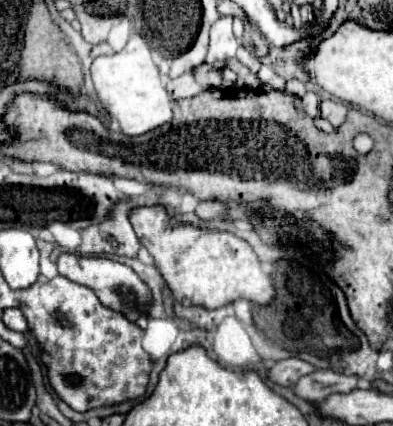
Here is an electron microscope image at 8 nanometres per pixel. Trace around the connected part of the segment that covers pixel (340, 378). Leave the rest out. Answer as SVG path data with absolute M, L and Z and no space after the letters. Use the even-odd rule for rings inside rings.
M318 369L312 375L302 377L294 385L294 391L298 397L306 401L322 403L332 393L348 393L354 391L356 387L358 387L358 375L338 373L332 369Z

